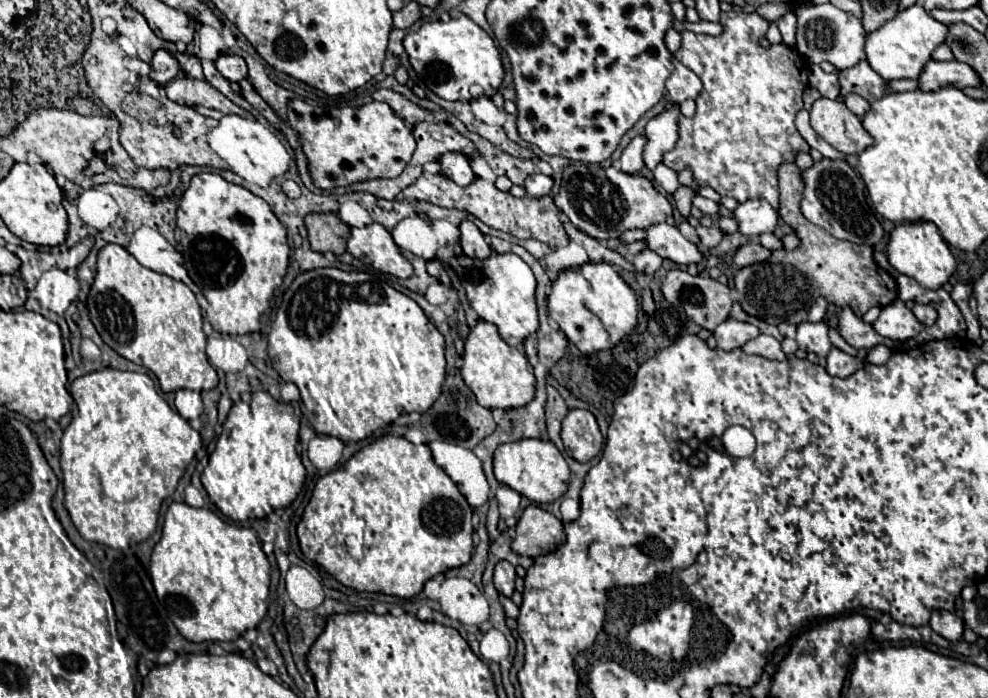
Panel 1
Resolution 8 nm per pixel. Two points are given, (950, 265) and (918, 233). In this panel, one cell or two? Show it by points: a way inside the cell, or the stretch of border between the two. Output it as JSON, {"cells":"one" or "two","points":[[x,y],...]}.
{"cells":"one","points":[[938,261],[921,236]]}

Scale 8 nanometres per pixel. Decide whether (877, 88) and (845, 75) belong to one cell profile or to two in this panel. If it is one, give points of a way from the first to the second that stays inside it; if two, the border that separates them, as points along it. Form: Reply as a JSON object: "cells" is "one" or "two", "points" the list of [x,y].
{"cells":"one","points":[[864,76]]}

